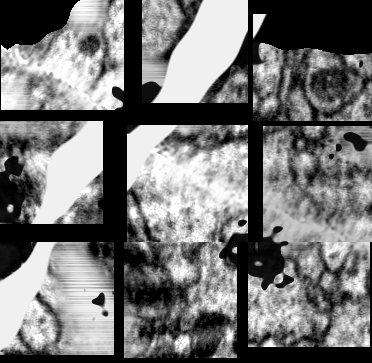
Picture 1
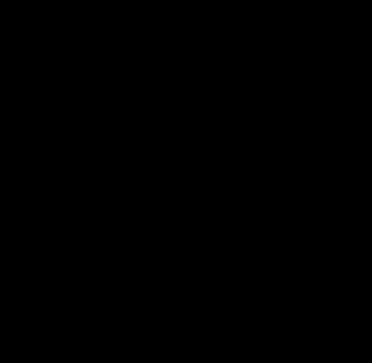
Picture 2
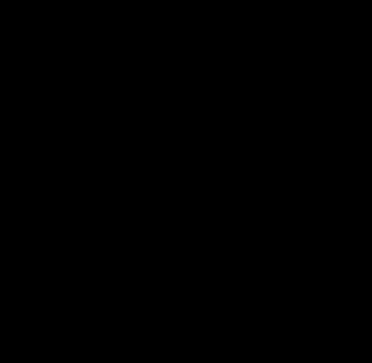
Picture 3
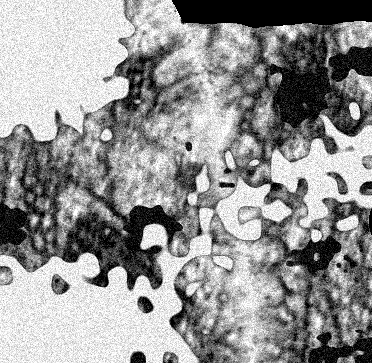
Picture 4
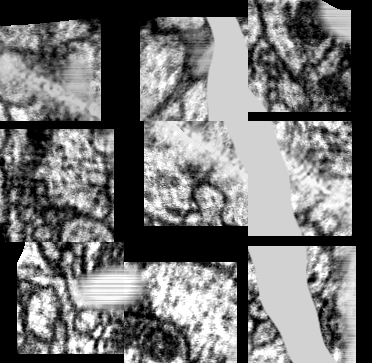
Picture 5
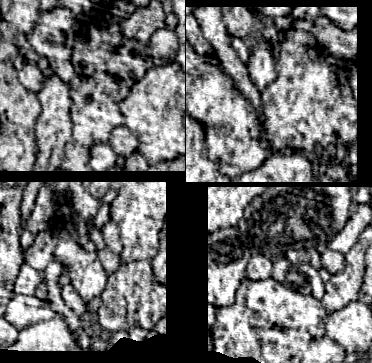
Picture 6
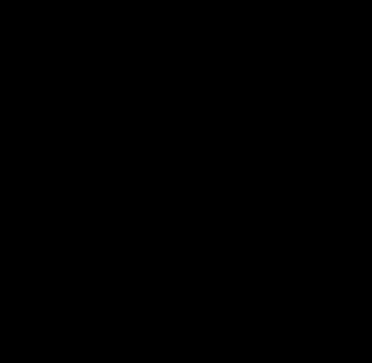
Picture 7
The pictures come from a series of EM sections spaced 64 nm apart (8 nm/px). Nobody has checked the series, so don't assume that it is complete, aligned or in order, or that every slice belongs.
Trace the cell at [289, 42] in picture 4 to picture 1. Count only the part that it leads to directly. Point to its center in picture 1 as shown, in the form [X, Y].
[326, 85]

